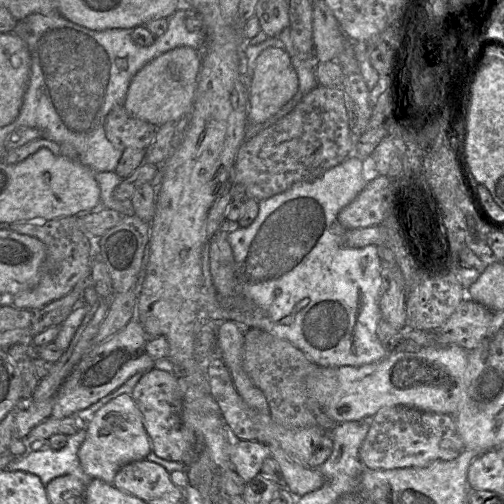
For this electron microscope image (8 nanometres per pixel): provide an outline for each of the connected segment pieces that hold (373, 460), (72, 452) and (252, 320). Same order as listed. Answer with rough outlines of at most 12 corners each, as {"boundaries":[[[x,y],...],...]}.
{"boundaries":[[[391,406],[360,447],[365,468],[454,460],[452,415]],[[86,428],[68,436],[61,450],[30,451],[8,471],[37,475],[44,486],[73,475],[86,486],[78,450]],[[350,156],[227,234],[241,292],[202,309],[323,367],[390,352],[378,248],[344,245],[367,185]]]}

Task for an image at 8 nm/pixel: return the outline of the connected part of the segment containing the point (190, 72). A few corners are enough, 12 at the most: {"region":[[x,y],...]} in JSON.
{"region":[[180,46],[132,78],[123,106],[157,127],[192,110],[201,53]]}

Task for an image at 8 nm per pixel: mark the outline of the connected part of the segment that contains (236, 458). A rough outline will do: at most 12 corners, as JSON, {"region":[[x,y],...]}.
{"region":[[230,444],[231,466],[246,483],[261,472],[269,447]]}

